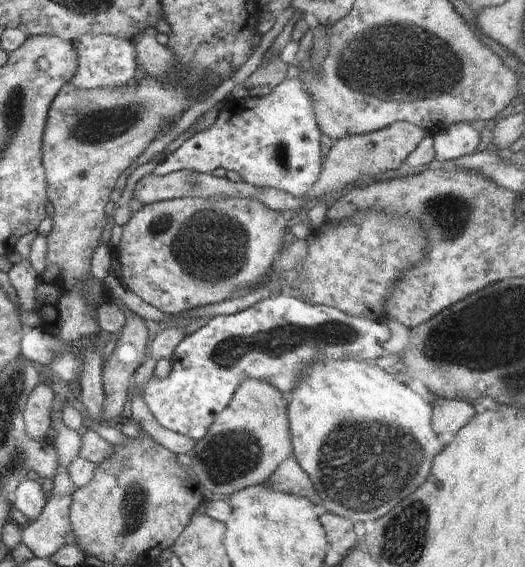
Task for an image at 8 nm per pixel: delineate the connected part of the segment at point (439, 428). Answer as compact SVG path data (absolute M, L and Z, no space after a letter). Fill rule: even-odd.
M436 397L430 403L432 408L432 429L440 437L442 445L447 446L457 431L467 424L480 408L469 401Z

